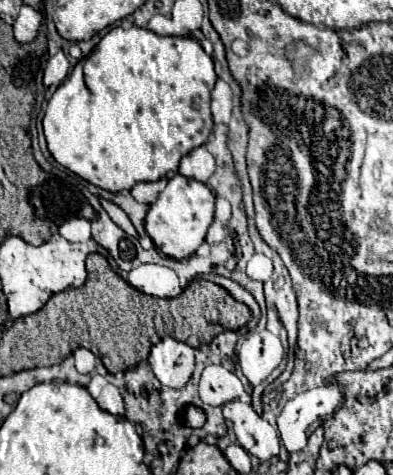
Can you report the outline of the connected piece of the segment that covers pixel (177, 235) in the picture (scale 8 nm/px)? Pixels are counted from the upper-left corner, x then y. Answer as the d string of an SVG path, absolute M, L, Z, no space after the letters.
M174 175L158 199L150 205L146 215L146 231L156 249L172 259L190 257L204 241L208 227L214 221L214 195L206 183Z

